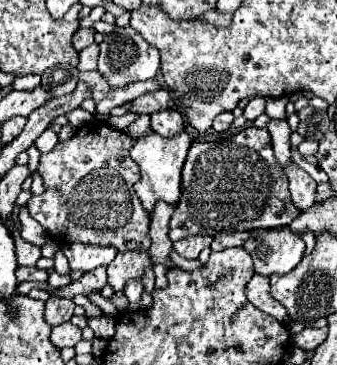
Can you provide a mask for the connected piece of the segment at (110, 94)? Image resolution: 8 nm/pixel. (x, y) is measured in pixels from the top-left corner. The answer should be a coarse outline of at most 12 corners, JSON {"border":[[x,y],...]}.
{"border":[[79,72],[91,90],[97,116],[109,120],[115,106],[159,90],[155,78],[109,88],[99,72]]}

